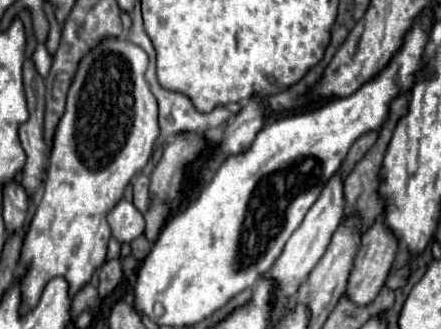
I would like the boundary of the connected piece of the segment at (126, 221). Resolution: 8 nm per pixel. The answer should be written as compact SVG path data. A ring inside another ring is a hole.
M121 199L113 211L107 215L109 227L113 231L113 237L119 243L131 243L135 237L139 237L145 231L145 219L137 211L137 207L131 201Z

